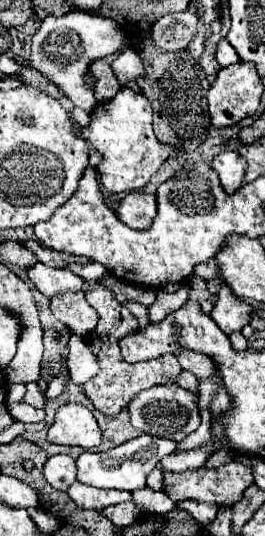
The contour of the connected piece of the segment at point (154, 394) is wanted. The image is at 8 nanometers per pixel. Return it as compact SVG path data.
M159 385L159 387L151 387L143 393L137 393L129 401L127 411L131 417L131 425L135 429L139 429L141 433L173 439L177 443L181 439L185 439L189 433L193 433L201 423L201 417L199 417L197 405L195 405L195 395L179 385Z

